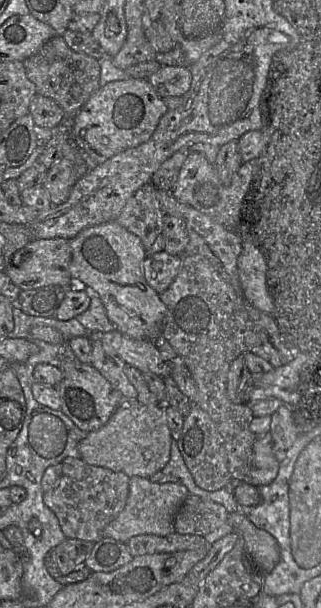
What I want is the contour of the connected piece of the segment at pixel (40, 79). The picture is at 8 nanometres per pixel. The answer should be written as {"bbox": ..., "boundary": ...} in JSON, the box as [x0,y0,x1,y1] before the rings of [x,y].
{"bbox":[23,36,100,121],"boundary":[[[54,36],[36,53],[23,61],[26,76],[34,84],[36,93],[55,101],[72,121],[78,111],[100,86],[100,61],[73,51],[63,37]]]}

